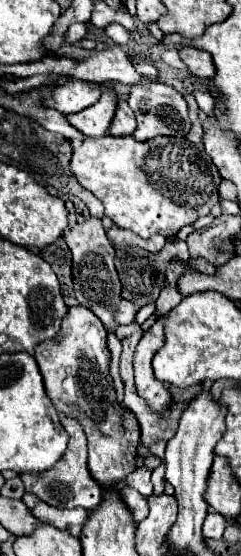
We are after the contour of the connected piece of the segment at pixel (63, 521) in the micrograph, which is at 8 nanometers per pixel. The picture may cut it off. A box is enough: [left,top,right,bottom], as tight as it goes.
[22,493,88,537]

